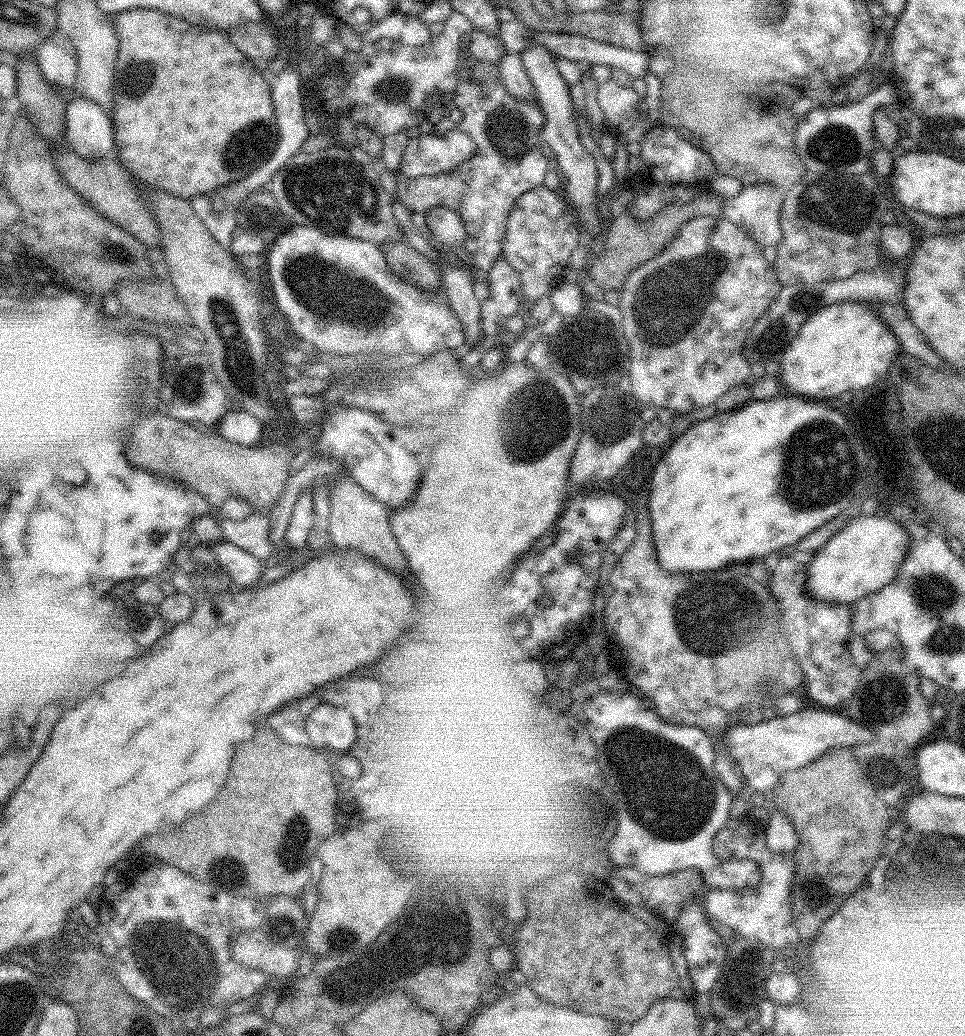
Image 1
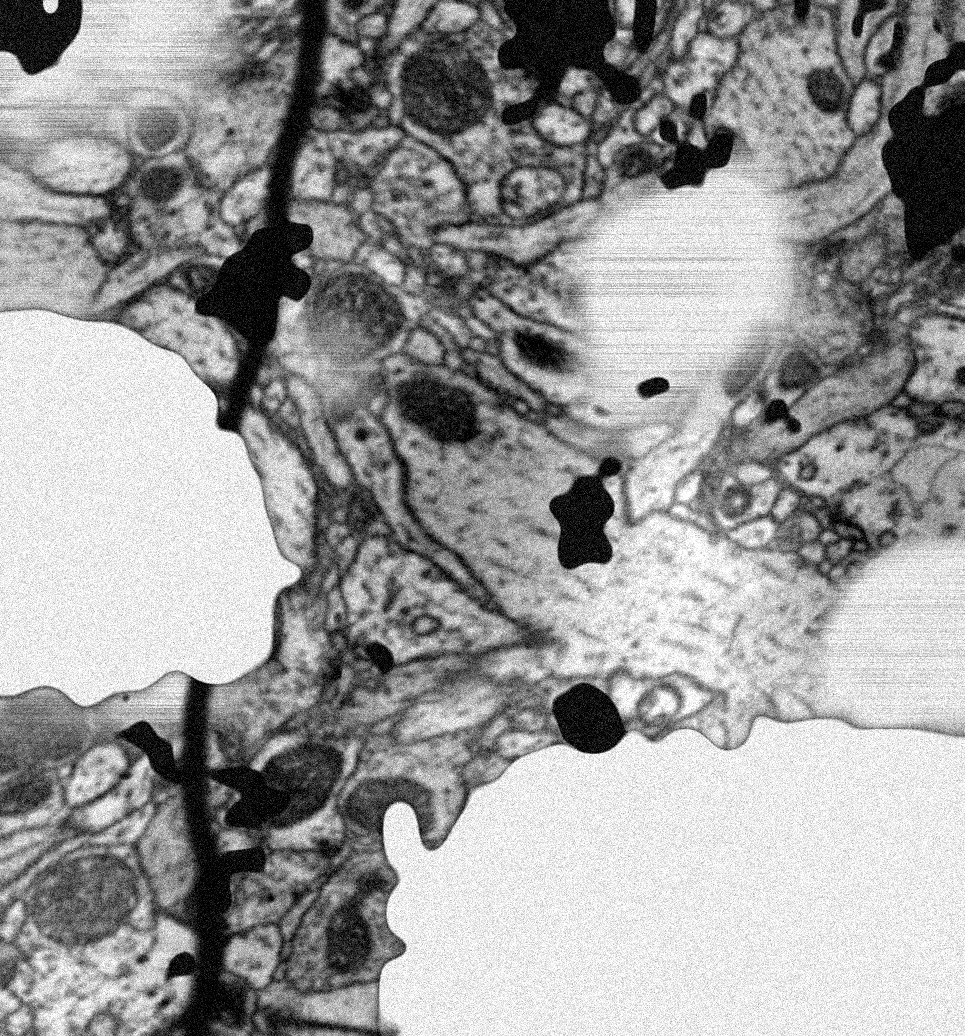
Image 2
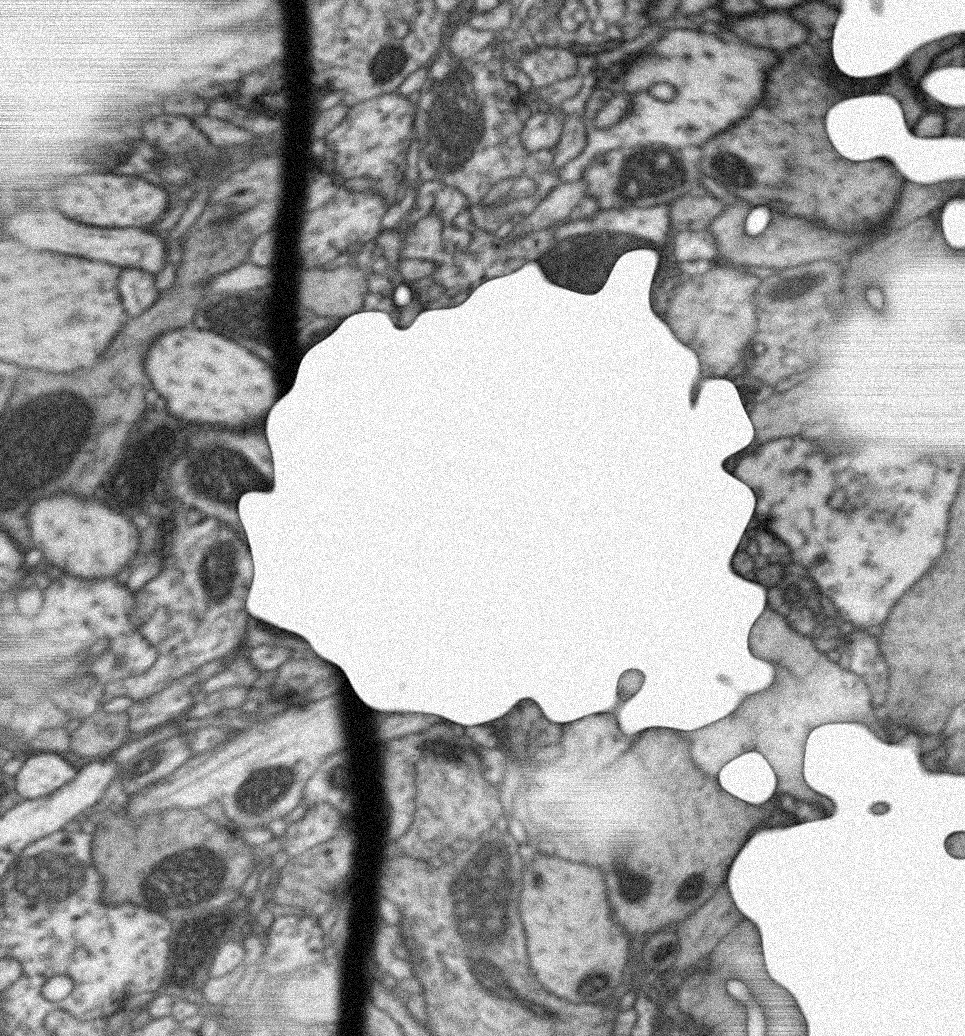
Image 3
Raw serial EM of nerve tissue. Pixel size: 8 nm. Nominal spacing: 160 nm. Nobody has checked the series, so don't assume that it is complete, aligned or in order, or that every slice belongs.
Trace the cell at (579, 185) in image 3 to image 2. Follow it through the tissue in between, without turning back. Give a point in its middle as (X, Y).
(518, 246)

